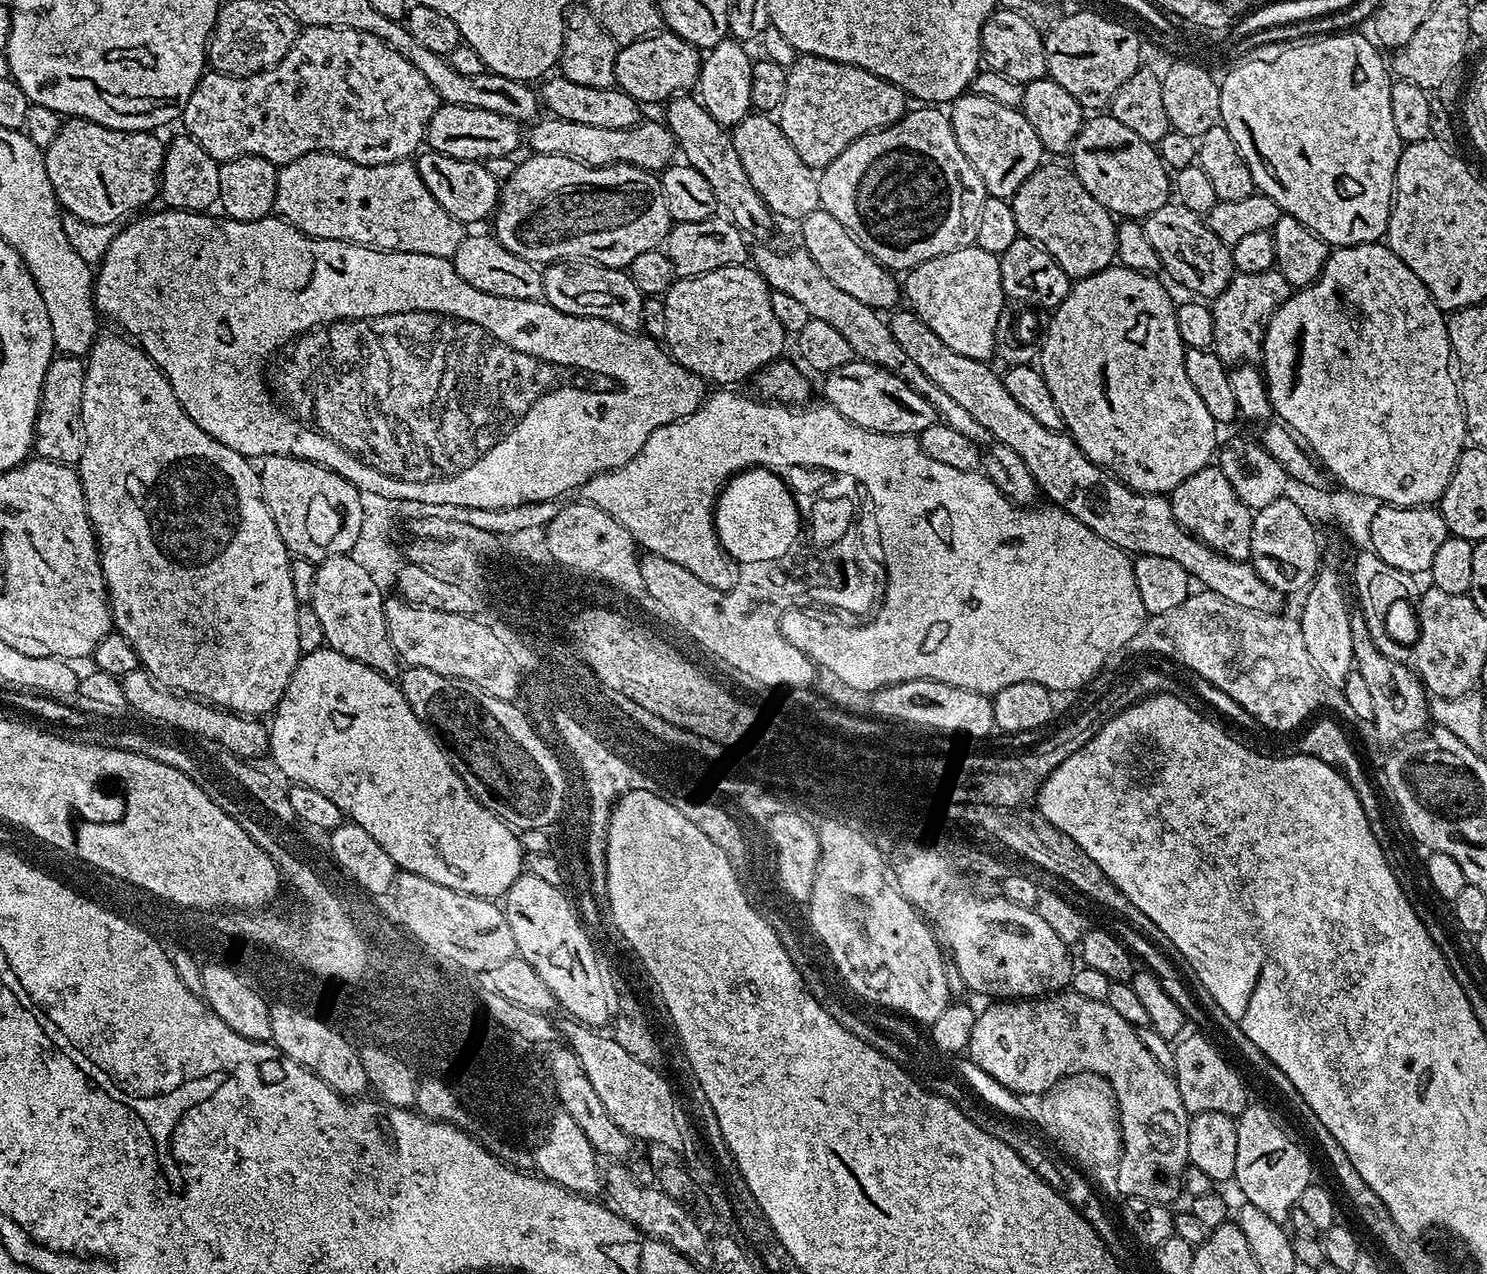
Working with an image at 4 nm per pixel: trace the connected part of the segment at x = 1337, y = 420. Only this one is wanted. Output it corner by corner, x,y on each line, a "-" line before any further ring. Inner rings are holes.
1387,243
1355,244
1349,248
1336,248
1329,251
1328,261
1320,277
1313,284
1309,284
1308,287
1293,291
1292,295
1288,297
1287,302
1272,316
1272,321
1268,323
1268,327
1264,331
1264,350
1262,356
1264,359
1263,364
1265,363
1264,366
1262,364
1262,373
1264,379
1267,381
1273,413
1278,417
1279,423
1283,424
1285,428
1291,430
1303,441
1308,451
1318,461
1320,467
1324,469
1325,473
1331,479
1333,476
1337,480
1335,483
1341,489
1347,492
1356,492
1358,495
1368,496
1369,499
1379,502
1381,505
1394,508
1423,508
1435,505
1439,501
1440,495
1446,490
1446,486
1454,474
1460,453
1464,451
1466,441
1468,440
1468,422
1464,414
1464,402
1460,398
1460,386
1457,377
1454,375
1454,353
1452,351
1452,343
1448,337
1448,321
1445,313
1437,306
1436,300
1430,294
1430,290
1426,290
1426,286
1418,278
1418,274
1414,274
1414,270
1410,270
1410,266
1406,266
1406,262
1402,262
1402,258
1394,255

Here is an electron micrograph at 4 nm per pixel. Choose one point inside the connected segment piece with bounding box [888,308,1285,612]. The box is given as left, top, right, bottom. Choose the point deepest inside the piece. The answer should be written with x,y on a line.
1143,523

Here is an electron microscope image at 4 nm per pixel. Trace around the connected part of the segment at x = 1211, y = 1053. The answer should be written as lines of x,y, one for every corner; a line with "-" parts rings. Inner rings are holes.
1185,1035
1175,1045
1175,1050
1174,1079
1178,1086
1178,1094
1182,1094
1185,1113
1217,1112
1235,1118
1245,1112
1250,1097
1243,1078
1236,1073
1235,1066
1206,1037

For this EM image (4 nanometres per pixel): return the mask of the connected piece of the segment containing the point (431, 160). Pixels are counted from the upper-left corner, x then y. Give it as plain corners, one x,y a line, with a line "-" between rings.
424,150
415,157
414,163
422,182
426,182
426,190
434,194
438,206
442,206
442,210
446,210
461,224
471,226
479,220
486,219
487,216
489,219
495,213
502,184
490,174
479,159
463,160

